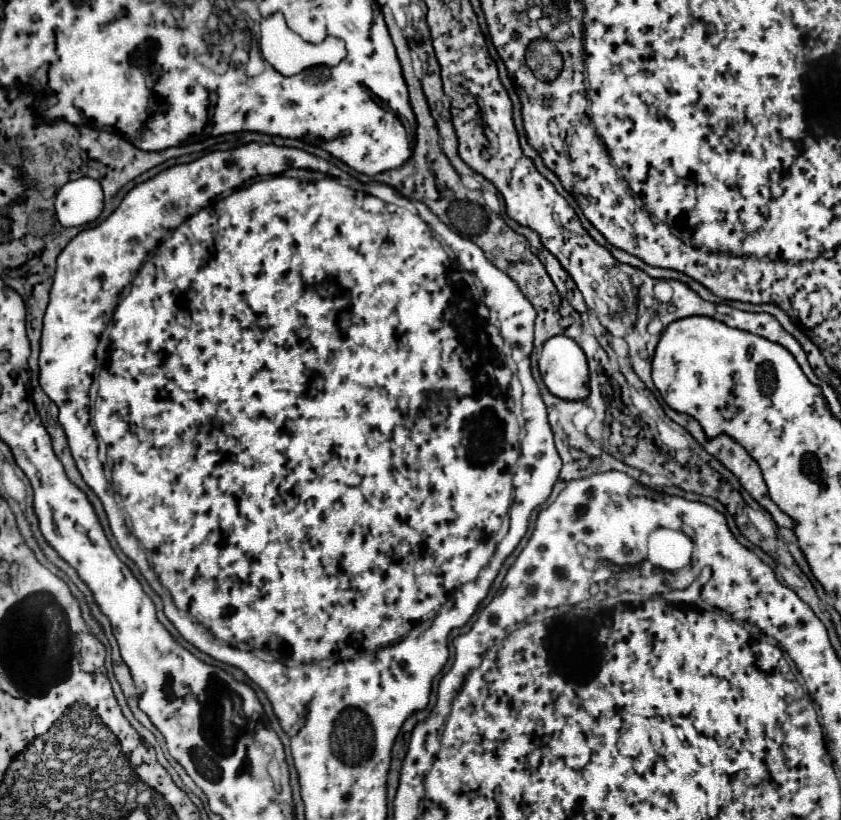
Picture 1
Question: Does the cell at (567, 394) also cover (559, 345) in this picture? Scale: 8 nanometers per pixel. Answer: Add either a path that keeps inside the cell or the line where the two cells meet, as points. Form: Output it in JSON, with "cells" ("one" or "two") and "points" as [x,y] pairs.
{"cells":"one","points":[[568,370]]}

